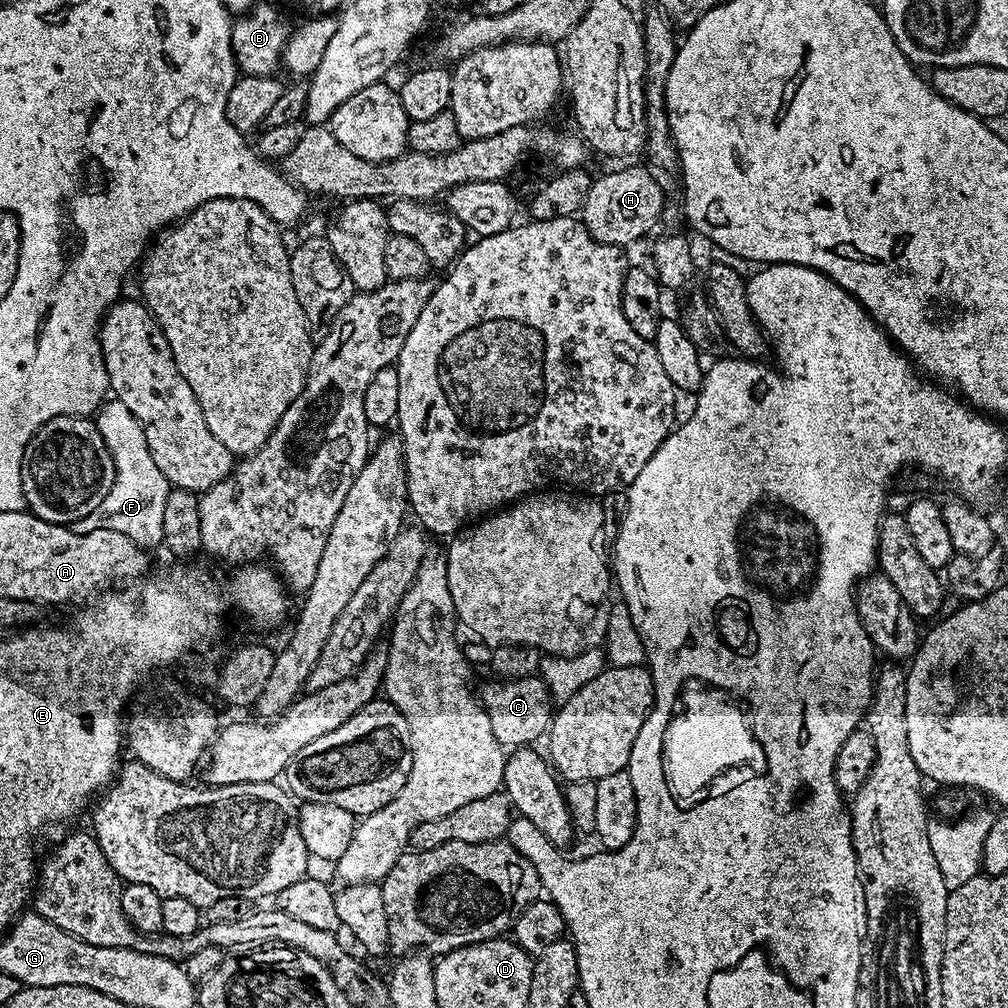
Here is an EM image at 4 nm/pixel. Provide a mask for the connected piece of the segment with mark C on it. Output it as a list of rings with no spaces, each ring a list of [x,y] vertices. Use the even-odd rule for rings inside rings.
[[[539,675],[527,676],[521,680],[493,679],[493,684],[488,684],[484,689],[479,689],[478,699],[488,711],[490,718],[490,730],[494,730],[494,738],[503,744],[505,749],[515,750],[525,746],[535,745],[536,739],[543,737],[548,731],[548,725],[552,722],[554,715],[554,701],[548,692],[548,687],[544,684]]]

